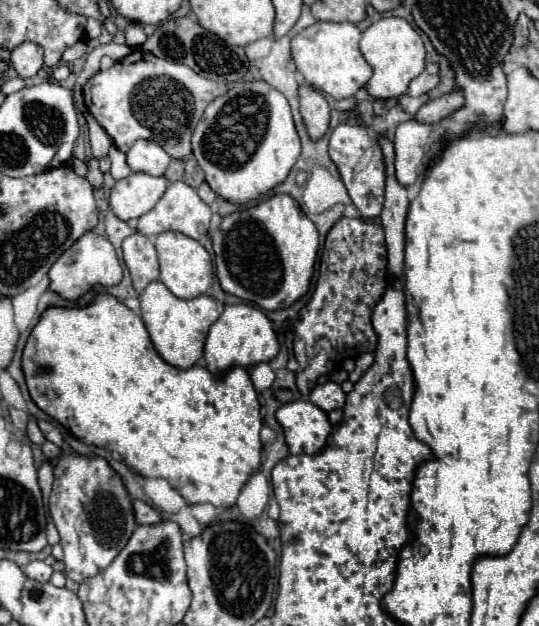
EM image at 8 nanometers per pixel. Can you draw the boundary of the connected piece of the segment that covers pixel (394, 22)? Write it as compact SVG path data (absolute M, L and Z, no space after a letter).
M382 17L372 23L360 41L360 51L368 65L372 67L372 77L366 83L366 91L374 99L398 99L408 91L408 85L414 77L418 77L426 65L426 51L422 37L414 31L414 27L400 17Z

